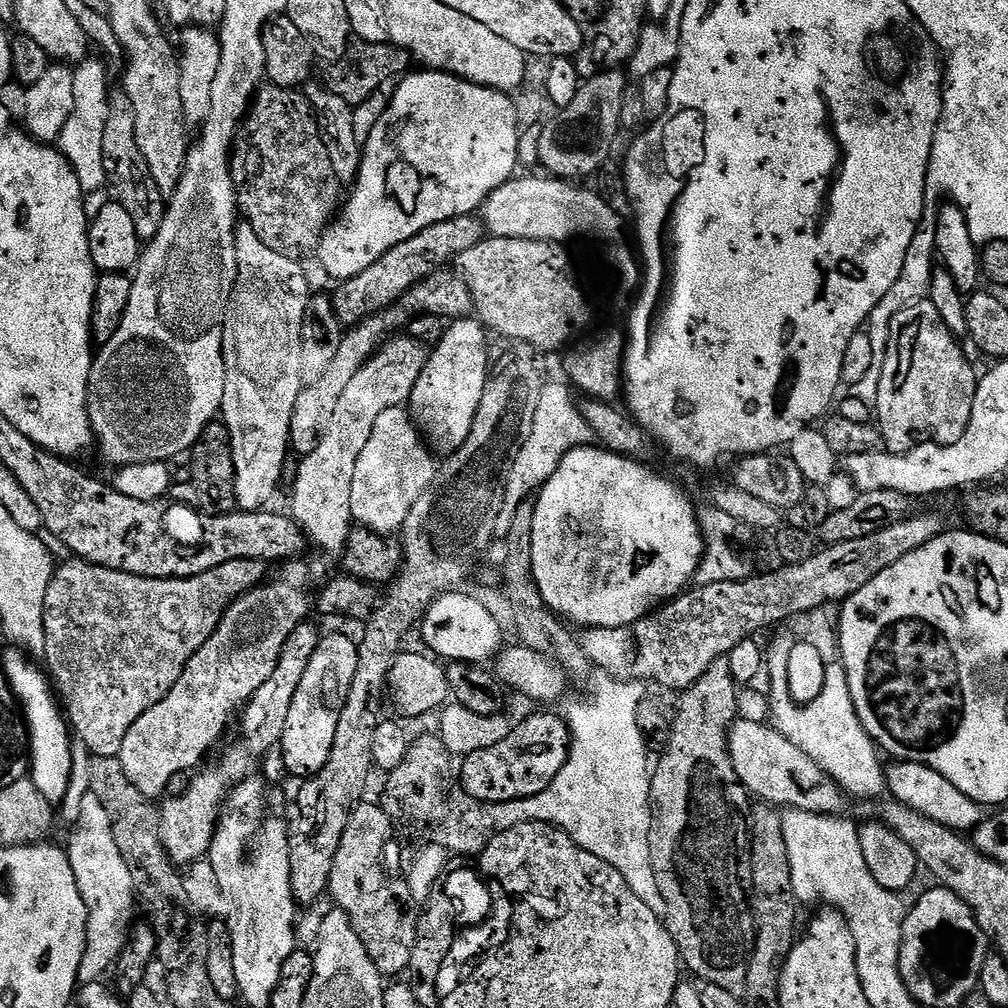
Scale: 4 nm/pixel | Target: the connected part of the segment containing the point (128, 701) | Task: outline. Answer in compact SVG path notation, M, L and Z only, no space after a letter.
M79 558L61 563L46 590L43 659L48 660L51 683L62 701L75 739L83 743L92 756L119 757L130 726L134 726L150 706L158 706L158 702L170 694L190 658L206 646L220 625L224 611L251 588L265 583L268 568L263 560L235 560L214 566L214 570L206 570L206 574L194 578L147 580Z

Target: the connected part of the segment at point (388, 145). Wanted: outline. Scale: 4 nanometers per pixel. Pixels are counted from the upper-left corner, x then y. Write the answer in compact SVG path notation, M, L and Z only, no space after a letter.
M416 71L420 72L405 75L396 93L391 93L386 114L378 118L378 126L374 126L370 138L362 145L360 175L351 185L352 197L348 205L346 200L339 209L320 239L320 264L336 282L362 274L386 250L414 238L426 226L479 213L488 195L517 175L521 130L515 120L513 97L448 72Z

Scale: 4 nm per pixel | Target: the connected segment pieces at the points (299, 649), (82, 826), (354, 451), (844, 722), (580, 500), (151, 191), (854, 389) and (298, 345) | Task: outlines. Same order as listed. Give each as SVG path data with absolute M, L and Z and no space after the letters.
M312 622L299 624L286 638L286 646L282 646L282 658L278 658L278 666L274 666L274 674L262 682L260 689L253 694L251 700L244 705L240 720L241 740L236 740L220 756L220 761L213 768L204 766L193 775L190 790L181 797L167 797L159 805L160 837L162 846L168 852L169 859L177 866L192 864L195 860L203 861L208 855L208 847L216 833L216 824L222 815L222 805L229 792L253 771L252 768L268 751L275 749L286 730L286 714L290 714L290 702L294 702L294 693L306 674L306 666L310 666L310 658L314 658L314 650L318 650L322 632Z
M88 792L81 803L78 822L72 826L72 838L66 843L68 861L74 870L75 884L79 896L87 908L87 948L83 952L82 965L79 966L80 984L97 983L104 971L113 969L127 940L127 928L131 923L136 903L133 878L121 851L115 845L110 818L102 807L102 802Z
M407 334L400 335L389 339L376 355L365 362L362 370L346 382L346 390L342 390L342 398L338 398L338 410L334 410L330 422L324 427L324 437L322 442L318 442L318 450L299 461L290 515L304 529L305 537L311 543L313 540L324 552L340 554L348 545L348 535L354 527L350 482L354 482L358 454L362 454L366 442L370 442L370 430L374 430L378 414L407 405L414 382L418 382L428 361L429 349L425 345Z
M780 632L766 648L766 678L772 683L772 720L771 727L781 732L802 754L810 754L814 762L828 775L837 787L849 797L861 796L868 800L871 796L884 796L885 765L880 765L881 753L878 745L866 734L854 710L850 694L848 671L842 666L826 667L826 682L822 694L809 704L798 704L792 699L788 685L788 663L794 637L788 632Z
M603 446L572 448L562 458L558 470L544 483L544 487L535 497L532 573L536 579L536 585L540 587L542 598L548 603L549 608L558 610L561 617L567 618L569 621L581 620L581 625L584 626L632 624L635 620L641 620L649 612L661 607L665 602L676 599L693 583L695 574L700 568L700 560L704 556L706 543L706 537L700 527L697 509L692 509L687 494L674 481L659 476L654 469L648 467L652 466L634 460L631 456L610 452Z
M116 90L108 97L108 113L106 114L106 131L102 133L102 158L106 166L107 187L112 188L115 203L121 204L134 221L134 230L138 230L141 242L153 240L162 230L166 198L158 190L154 178L150 175L150 166L146 166L146 158L142 158L142 150L138 150L138 138L134 138L134 106L130 106L130 98L123 90Z
M921 230L910 242L910 250L906 250L906 262L902 262L902 274L898 274L898 282L890 286L890 294L886 294L886 298L882 298L882 302L878 302L878 306L874 306L874 310L868 315L866 331L874 349L874 363L862 378L862 382L851 385L851 395L856 396L858 402L866 402L869 406L875 405L878 398L878 382L882 382L882 366L886 362L888 353L888 338L892 331L892 320L899 312L906 310L906 306L914 306L920 300L928 299L933 267L934 236L931 231Z
M247 224L236 229L236 253L238 254L238 275L236 285L230 294L230 302L224 314L224 365L226 366L226 390L220 403L222 423L230 430L234 466L236 467L236 503L245 512L258 512L276 492L284 476L284 463L290 457L290 418L294 414L294 402L303 390L302 382L302 326L304 311L310 299L308 276L304 264L298 260L282 258L274 254L266 242L254 234Z

